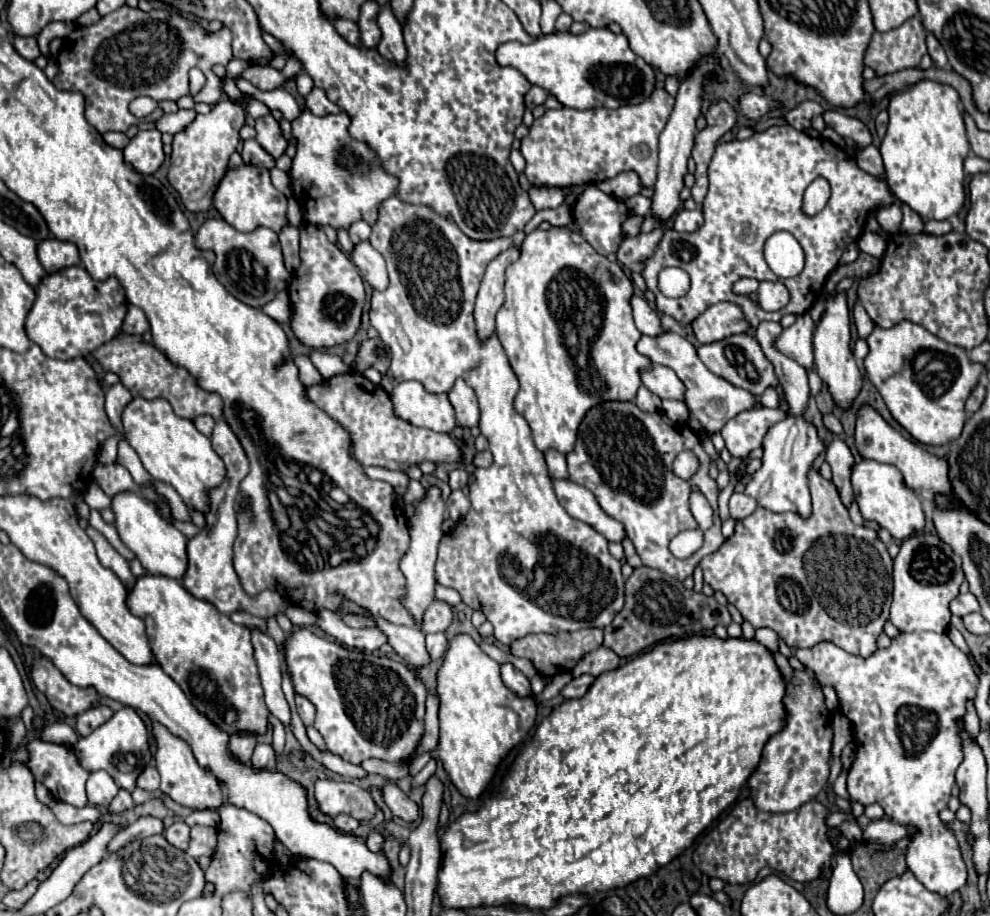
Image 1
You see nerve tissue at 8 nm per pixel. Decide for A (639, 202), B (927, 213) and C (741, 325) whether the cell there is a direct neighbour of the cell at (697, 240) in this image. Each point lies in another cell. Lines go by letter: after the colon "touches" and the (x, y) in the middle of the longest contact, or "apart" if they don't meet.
A: apart
B: touches (887, 182)
C: touches (733, 303)

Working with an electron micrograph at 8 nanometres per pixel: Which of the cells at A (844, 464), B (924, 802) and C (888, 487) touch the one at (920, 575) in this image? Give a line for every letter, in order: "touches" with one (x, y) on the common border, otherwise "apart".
A: apart
B: touches (922, 632)
C: touches (911, 535)

